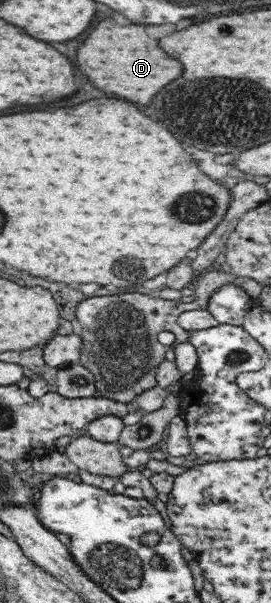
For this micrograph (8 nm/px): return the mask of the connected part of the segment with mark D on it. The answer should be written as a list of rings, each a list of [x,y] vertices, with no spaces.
[[[104,19],[88,31],[76,49],[76,67],[94,87],[144,105],[148,105],[164,85],[182,75],[182,65],[166,55],[158,43],[144,33],[142,25],[118,25],[114,19]]]

